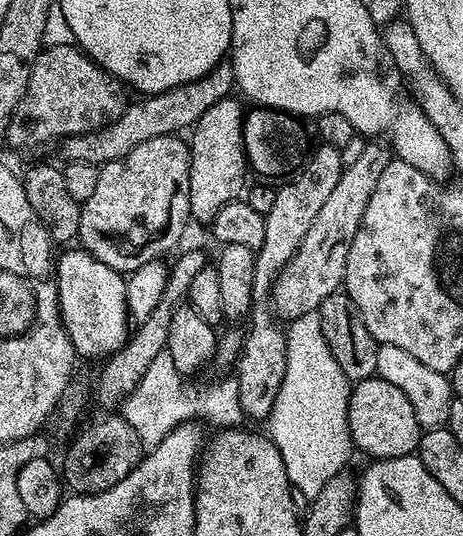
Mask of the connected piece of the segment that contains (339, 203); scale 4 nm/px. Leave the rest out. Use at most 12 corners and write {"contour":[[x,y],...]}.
{"contour":[[367,142],[274,282],[283,320],[317,311],[343,286],[348,249],[380,173]]}

